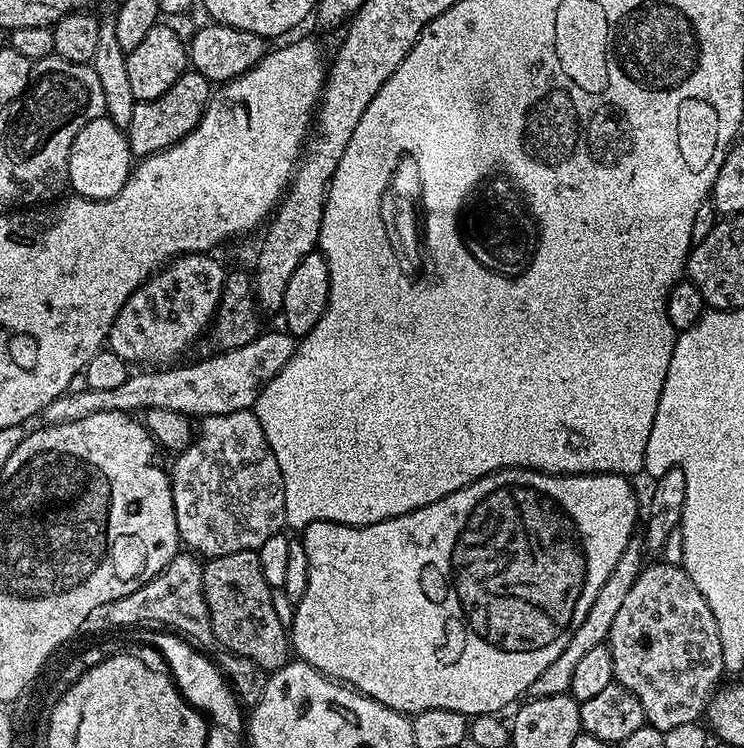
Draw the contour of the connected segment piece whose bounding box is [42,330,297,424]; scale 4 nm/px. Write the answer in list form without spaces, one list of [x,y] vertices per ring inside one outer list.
[[[286,330],[263,331],[258,338],[246,346],[225,349],[212,354],[210,358],[194,364],[176,364],[165,368],[140,370],[148,372],[131,373],[126,382],[113,390],[89,388],[79,394],[64,393],[44,409],[42,416],[47,423],[64,423],[89,417],[102,412],[143,412],[146,409],[174,410],[189,418],[203,418],[249,411],[261,389],[274,374],[282,370],[293,356],[297,341]]]

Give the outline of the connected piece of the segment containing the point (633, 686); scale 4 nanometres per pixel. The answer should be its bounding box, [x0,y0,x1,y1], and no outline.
[606,563,726,732]

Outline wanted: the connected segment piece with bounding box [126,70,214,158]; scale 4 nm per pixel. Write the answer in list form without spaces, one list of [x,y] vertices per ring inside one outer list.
[[[189,70],[178,78],[178,82],[174,82],[174,86],[170,86],[170,90],[166,90],[166,94],[153,100],[137,100],[126,129],[133,157],[153,156],[186,138],[186,134],[198,126],[213,91],[212,81],[207,80],[201,72]]]

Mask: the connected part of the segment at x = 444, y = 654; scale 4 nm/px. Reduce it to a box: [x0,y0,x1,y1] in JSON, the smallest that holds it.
[290,468,642,718]

